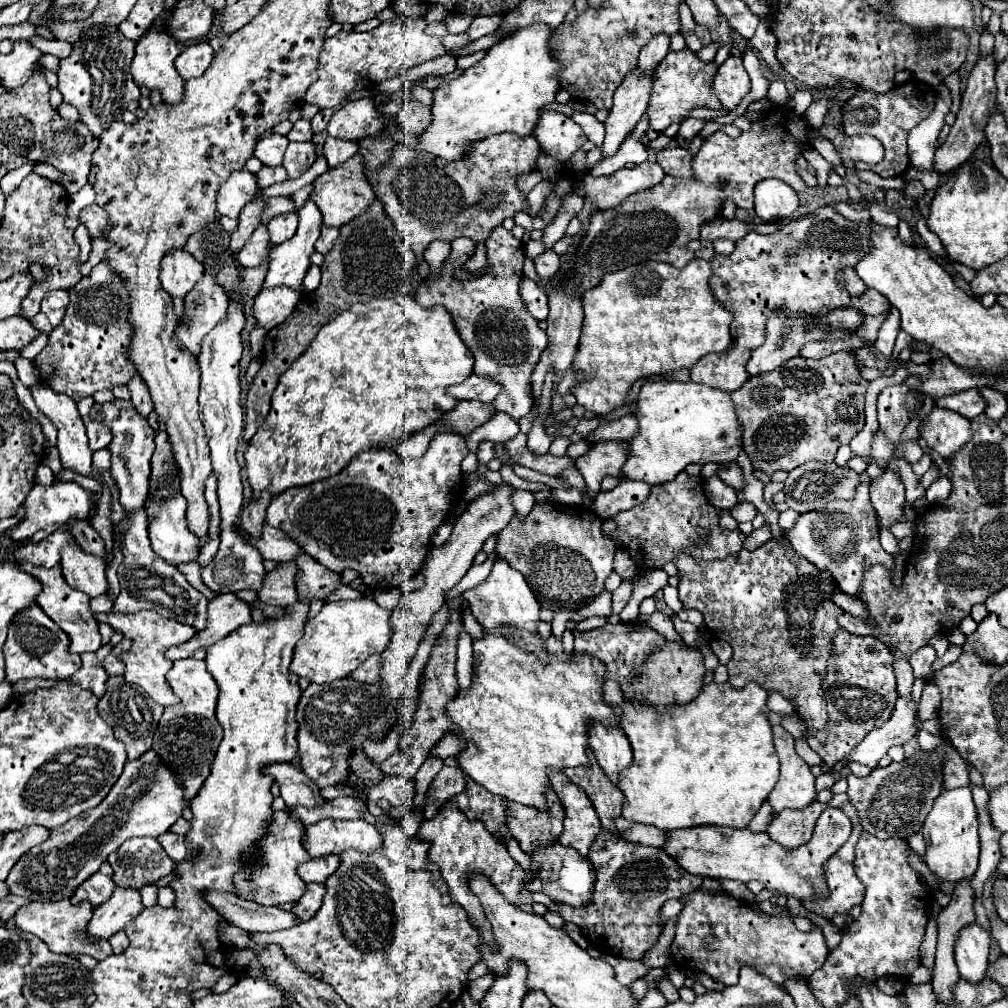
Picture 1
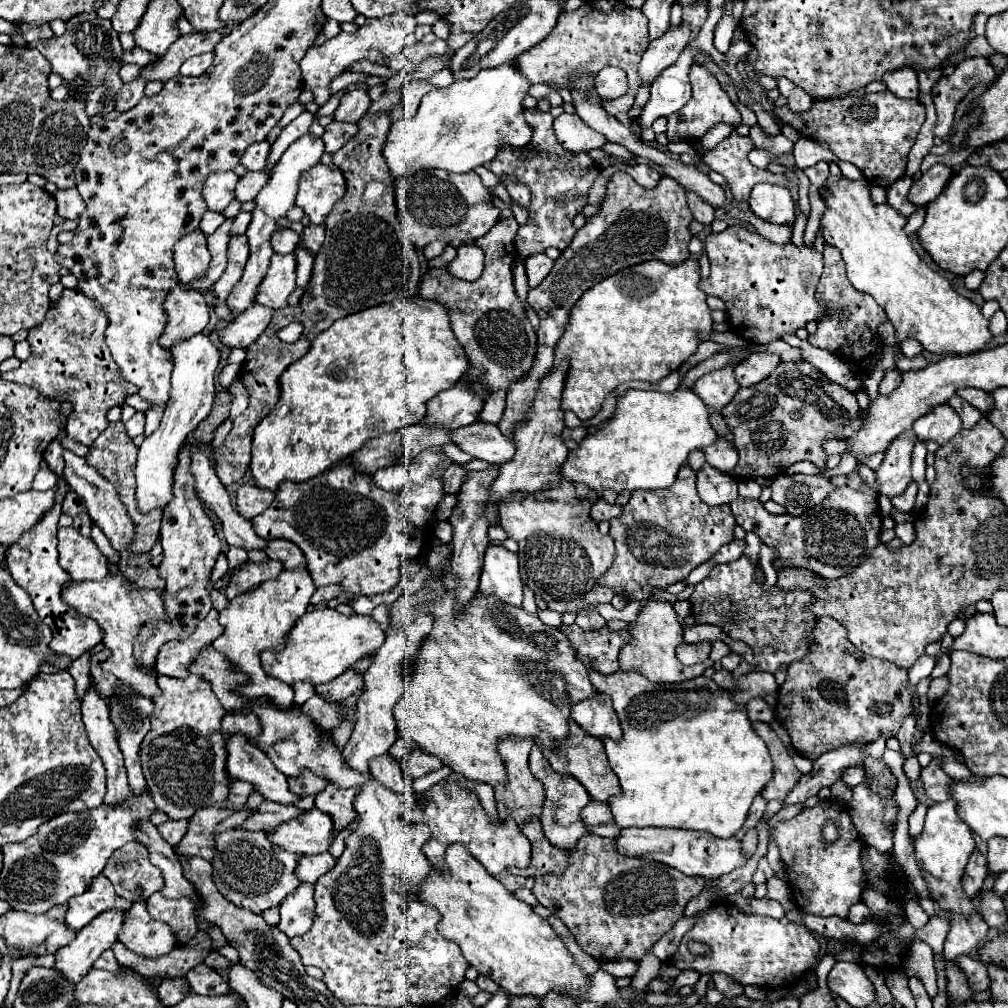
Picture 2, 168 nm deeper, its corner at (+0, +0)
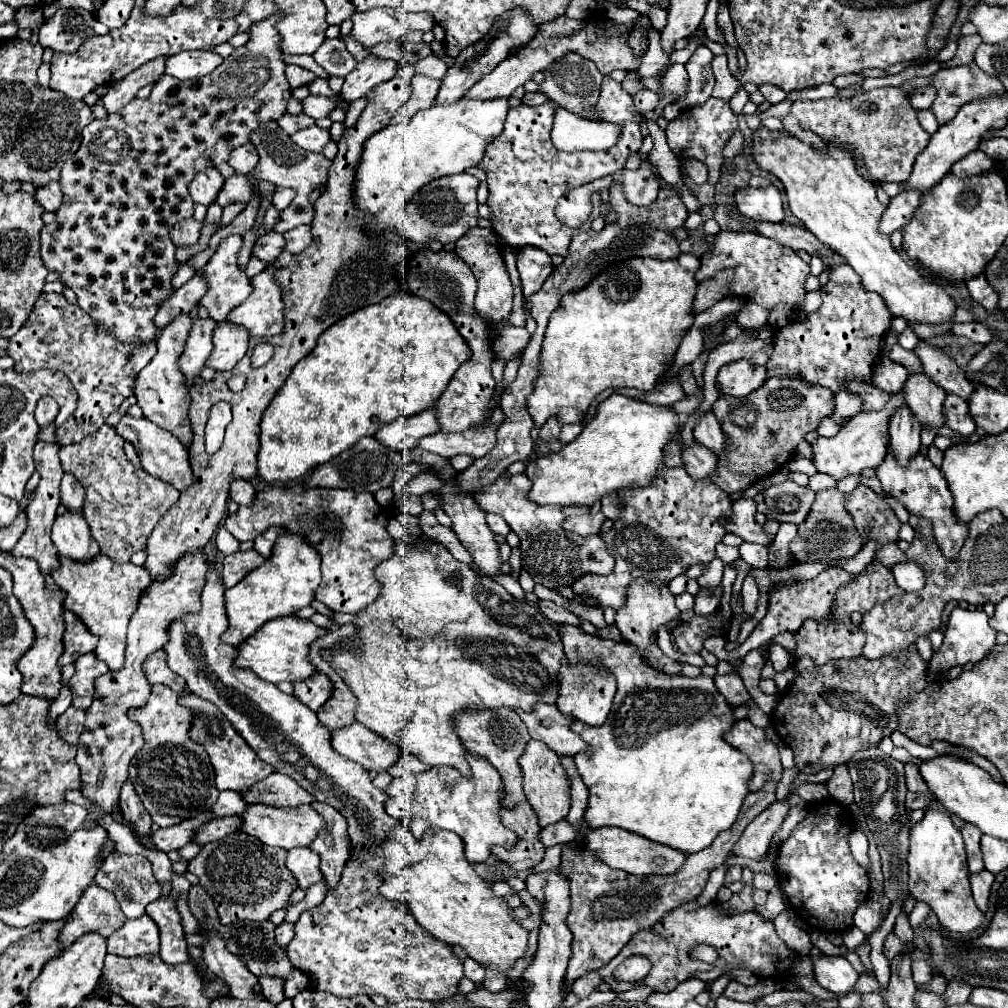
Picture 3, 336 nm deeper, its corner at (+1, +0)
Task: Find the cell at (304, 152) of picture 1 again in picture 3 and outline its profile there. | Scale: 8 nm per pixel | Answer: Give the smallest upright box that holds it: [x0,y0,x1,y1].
[292,125,330,153]

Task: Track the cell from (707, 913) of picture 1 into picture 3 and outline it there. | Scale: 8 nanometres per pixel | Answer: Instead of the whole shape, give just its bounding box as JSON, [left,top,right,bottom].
[598,901,796,993]

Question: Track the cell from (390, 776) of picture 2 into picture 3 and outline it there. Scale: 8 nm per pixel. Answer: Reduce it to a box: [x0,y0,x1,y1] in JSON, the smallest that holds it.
[330,723,400,773]

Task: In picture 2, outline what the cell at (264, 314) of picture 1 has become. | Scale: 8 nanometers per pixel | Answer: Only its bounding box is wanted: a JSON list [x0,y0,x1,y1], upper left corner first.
[219,307,275,347]

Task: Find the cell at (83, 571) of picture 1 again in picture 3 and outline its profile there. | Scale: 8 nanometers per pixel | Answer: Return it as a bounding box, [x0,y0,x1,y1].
[52,511,100,561]

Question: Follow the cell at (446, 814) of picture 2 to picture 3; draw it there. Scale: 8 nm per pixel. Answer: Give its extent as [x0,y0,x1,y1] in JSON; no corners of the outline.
[384,753,518,863]

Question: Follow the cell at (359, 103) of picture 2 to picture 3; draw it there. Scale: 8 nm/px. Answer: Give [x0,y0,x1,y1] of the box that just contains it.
[340,55,398,101]

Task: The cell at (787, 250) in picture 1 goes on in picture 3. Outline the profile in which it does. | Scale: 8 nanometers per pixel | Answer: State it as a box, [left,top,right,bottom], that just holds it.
[696,231,810,309]

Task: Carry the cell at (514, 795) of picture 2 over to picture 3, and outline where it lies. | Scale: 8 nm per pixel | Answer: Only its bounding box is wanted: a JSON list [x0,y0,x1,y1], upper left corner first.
[454,707,530,807]

